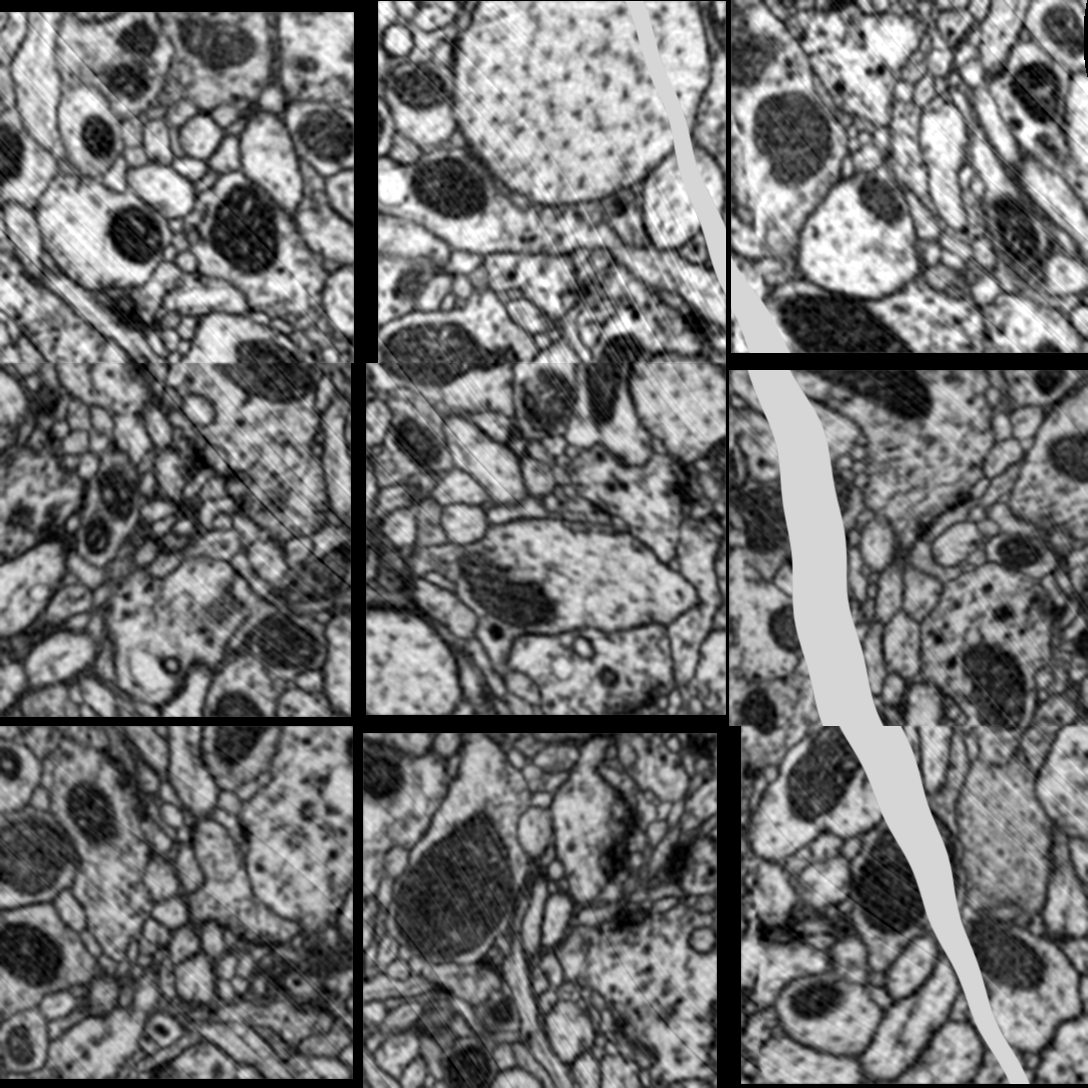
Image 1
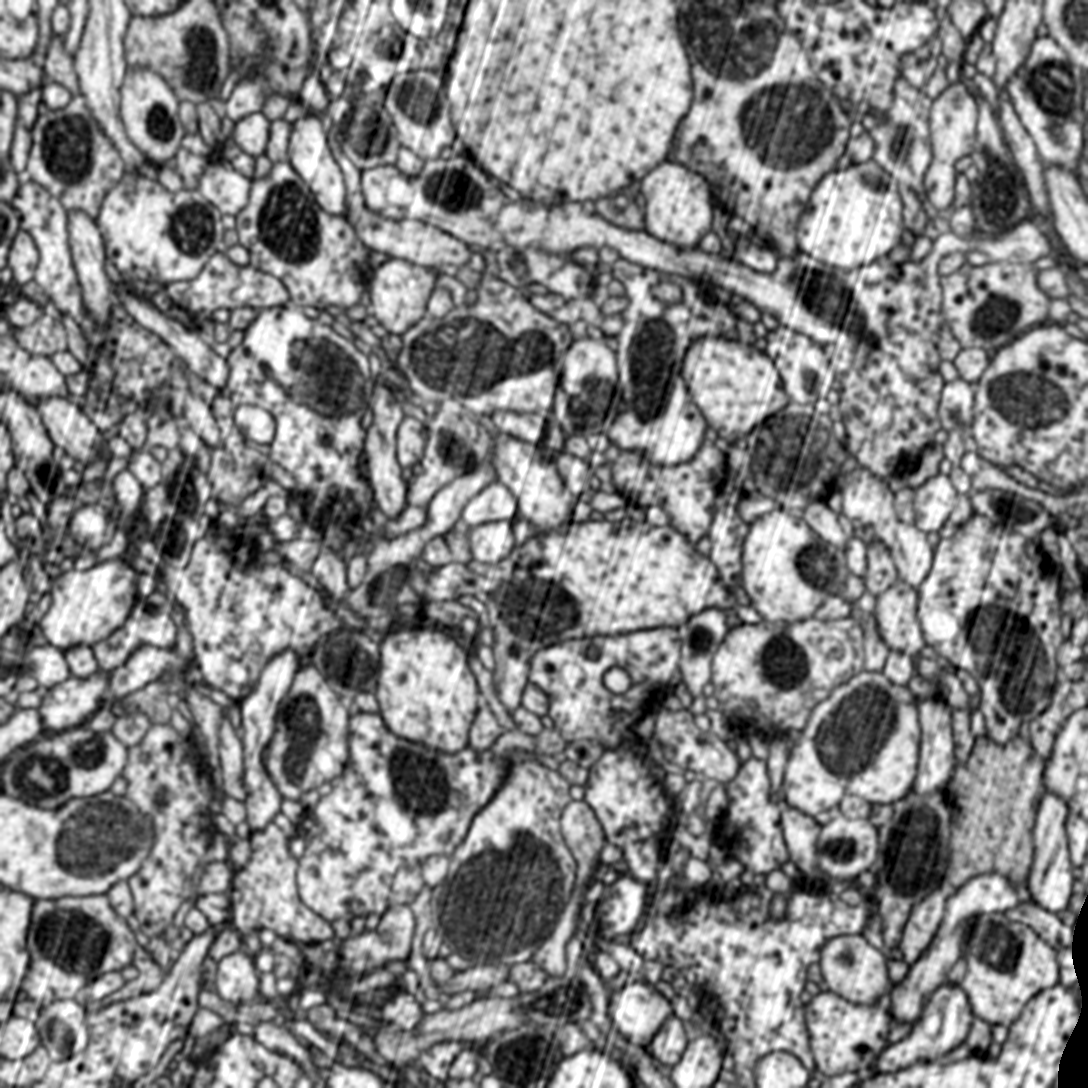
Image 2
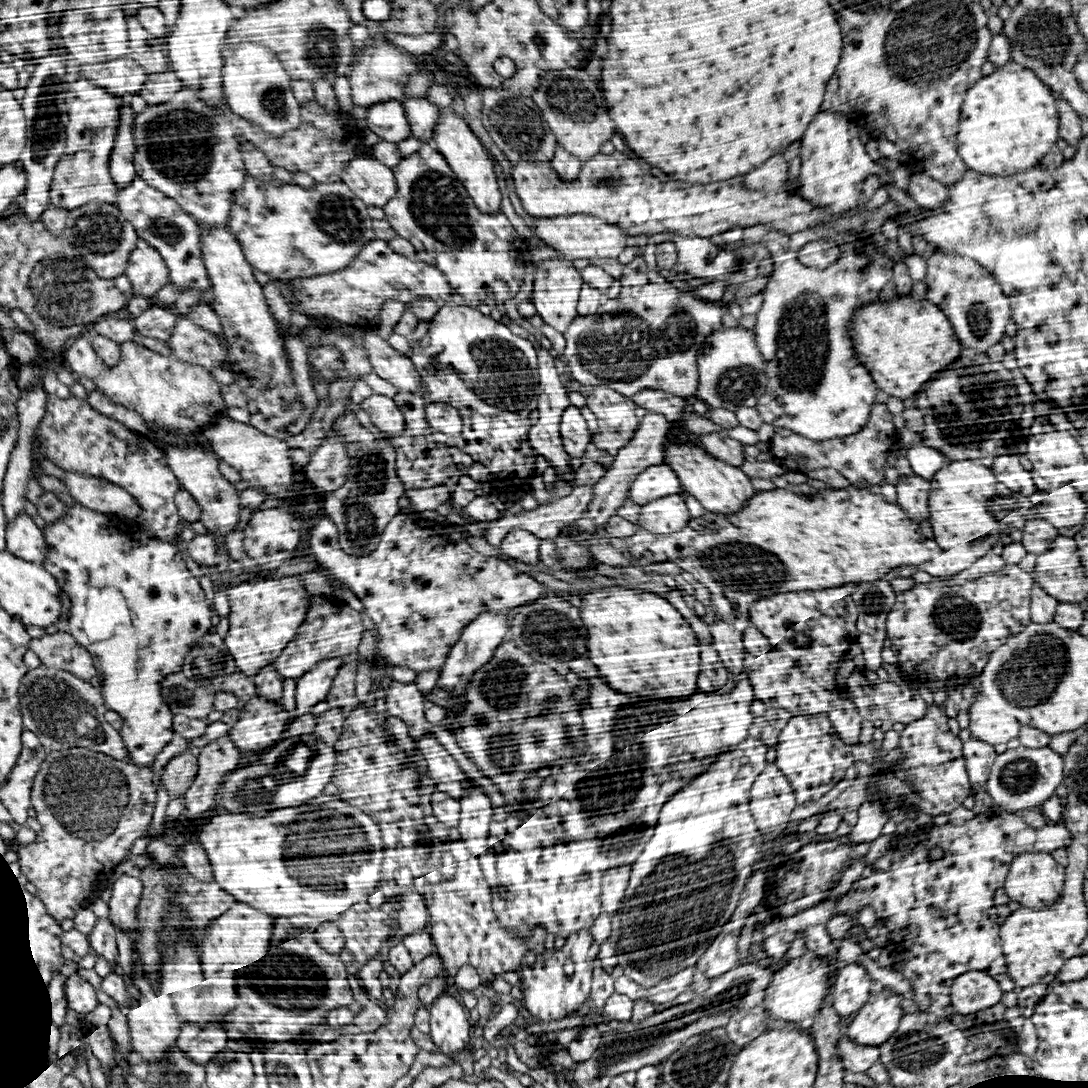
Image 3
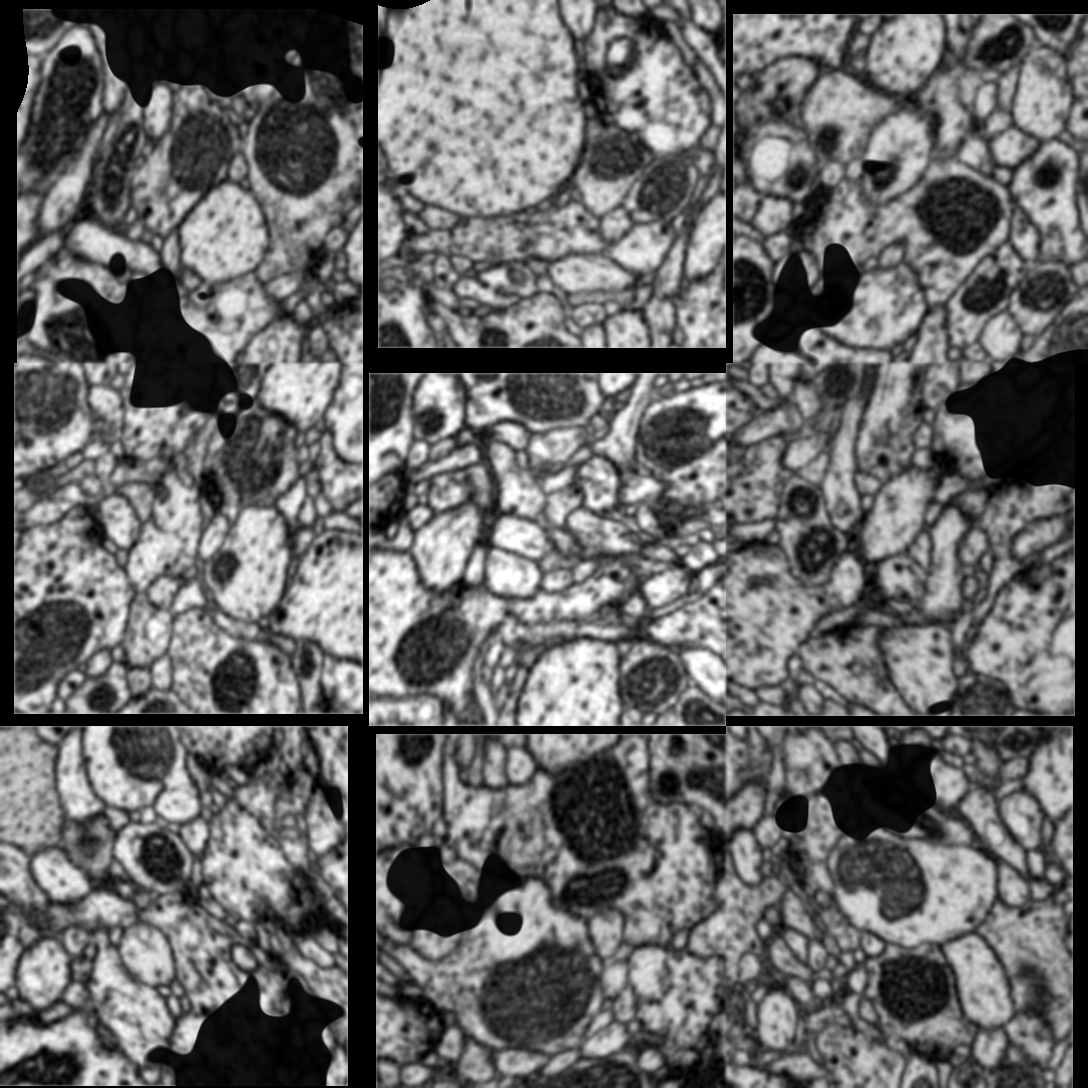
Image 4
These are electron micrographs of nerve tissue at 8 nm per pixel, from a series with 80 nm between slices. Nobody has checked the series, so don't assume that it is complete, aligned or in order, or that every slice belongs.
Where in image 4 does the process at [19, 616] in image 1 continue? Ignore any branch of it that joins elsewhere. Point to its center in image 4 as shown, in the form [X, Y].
[917, 658]

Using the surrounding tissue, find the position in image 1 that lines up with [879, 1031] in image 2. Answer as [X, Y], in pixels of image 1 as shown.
[859, 1068]

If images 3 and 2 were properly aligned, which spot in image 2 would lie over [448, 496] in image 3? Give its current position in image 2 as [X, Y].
[258, 507]

